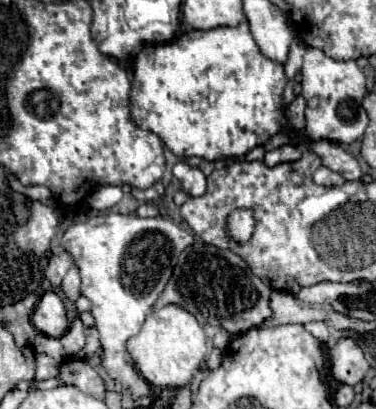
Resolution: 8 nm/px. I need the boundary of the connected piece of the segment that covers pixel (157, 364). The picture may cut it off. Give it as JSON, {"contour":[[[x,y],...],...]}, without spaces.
{"contour":[[[165,305],[155,309],[143,323],[141,331],[129,339],[127,349],[141,375],[155,387],[183,387],[191,381],[191,373],[201,365],[207,349],[203,325],[181,305]]]}

